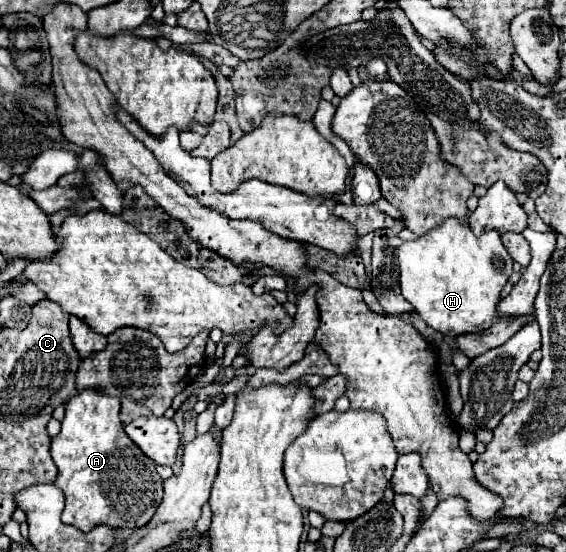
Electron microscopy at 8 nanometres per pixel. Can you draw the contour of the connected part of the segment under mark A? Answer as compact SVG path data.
M83 390L67 402L61 432L51 440L51 456L59 468L55 486L65 494L65 510L61 518L65 524L75 526L81 532L91 532L101 524L109 528L141 528L153 518L163 498L163 480L155 470L155 462L125 434L123 422L119 420L119 408L119 398L109 398L99 390Z

